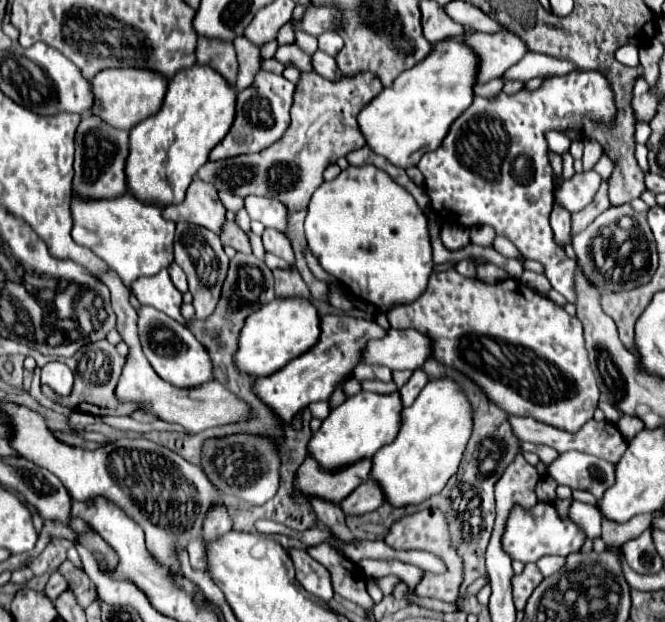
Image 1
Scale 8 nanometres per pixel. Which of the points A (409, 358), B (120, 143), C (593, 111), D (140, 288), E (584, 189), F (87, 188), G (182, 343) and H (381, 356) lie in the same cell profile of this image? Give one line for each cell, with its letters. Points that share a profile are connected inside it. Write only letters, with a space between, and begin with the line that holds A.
A H
B F
C
D
E
G

